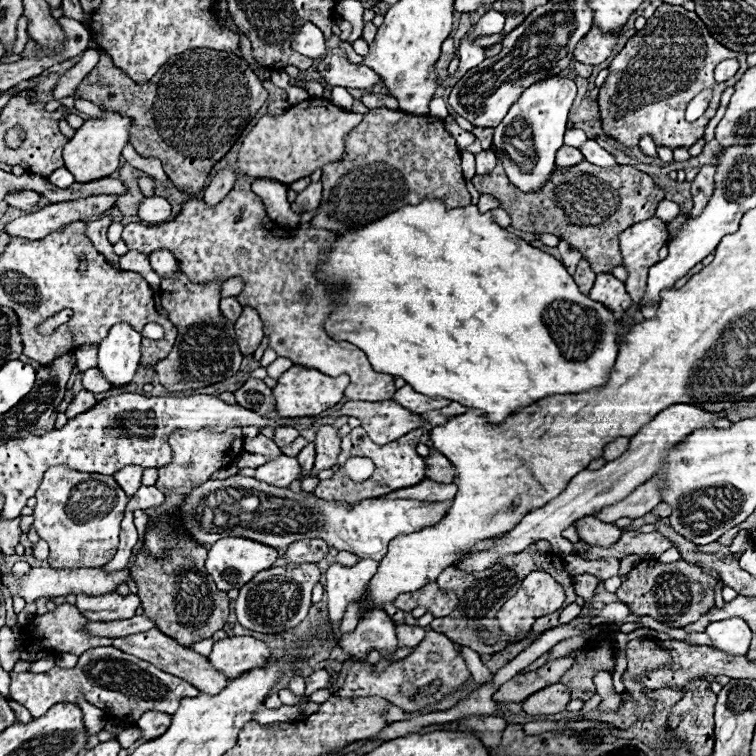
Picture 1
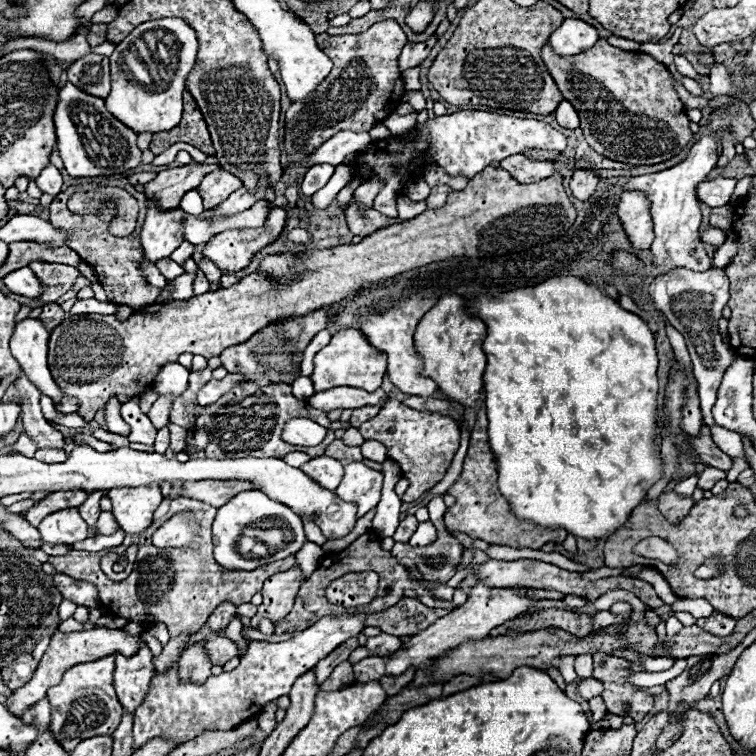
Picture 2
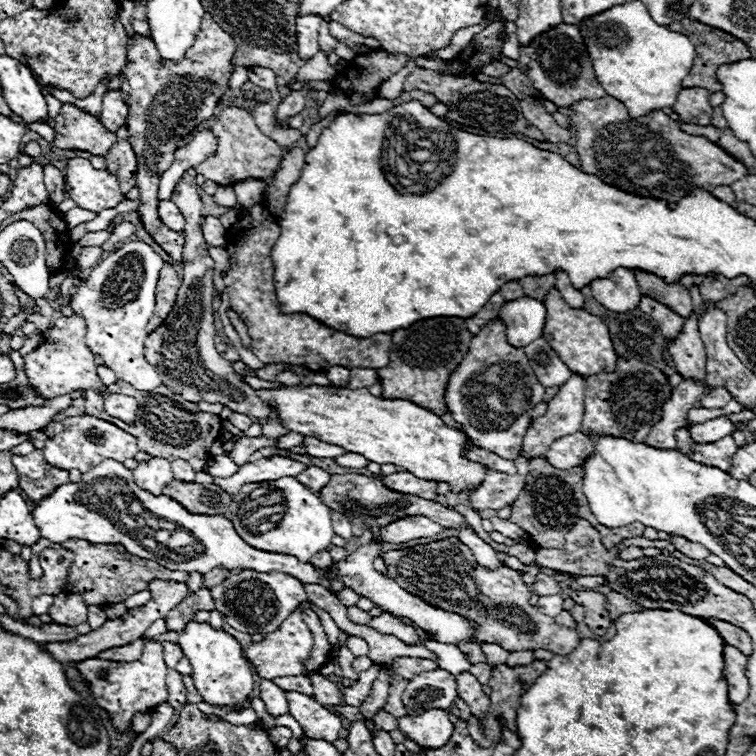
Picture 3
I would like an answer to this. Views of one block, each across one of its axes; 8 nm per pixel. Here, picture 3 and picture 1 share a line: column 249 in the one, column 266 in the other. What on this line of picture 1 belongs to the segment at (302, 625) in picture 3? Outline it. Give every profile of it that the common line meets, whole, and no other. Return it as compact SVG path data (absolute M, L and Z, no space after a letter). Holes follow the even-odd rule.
M232 636L214 642L214 648L208 656L208 662L218 672L234 678L234 674L242 674L242 670L252 670L254 666L262 666L270 658L270 650L264 642L252 636Z

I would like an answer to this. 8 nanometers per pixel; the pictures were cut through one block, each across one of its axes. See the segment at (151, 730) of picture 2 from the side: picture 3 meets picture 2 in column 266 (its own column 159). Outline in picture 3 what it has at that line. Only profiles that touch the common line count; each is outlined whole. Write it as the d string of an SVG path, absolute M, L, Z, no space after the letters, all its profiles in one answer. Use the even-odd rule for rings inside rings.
M148 640L144 644L142 656L136 662L124 664L124 662L88 658L88 660L78 662L76 668L90 684L98 706L102 706L110 714L112 724L118 730L130 728L132 716L136 712L152 712L160 702L166 702L166 698L168 698L168 690L166 690L168 668L164 664L164 648L156 640Z

